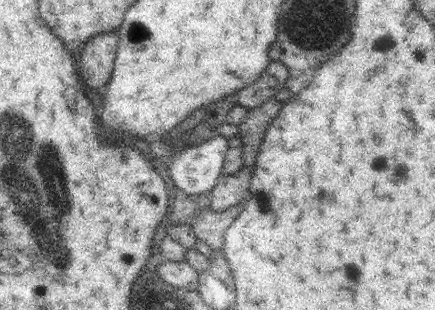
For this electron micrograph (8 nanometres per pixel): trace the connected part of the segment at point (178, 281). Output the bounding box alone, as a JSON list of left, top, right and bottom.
[151,261,199,291]

